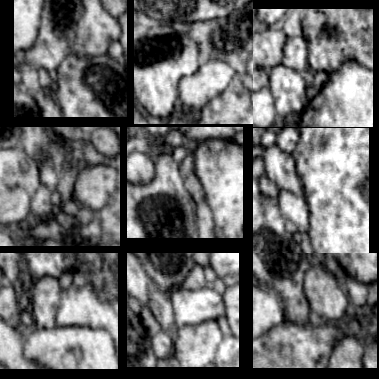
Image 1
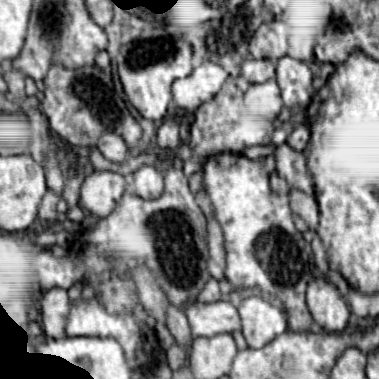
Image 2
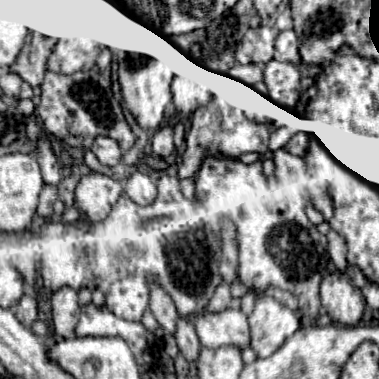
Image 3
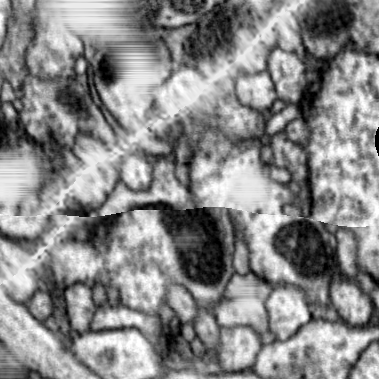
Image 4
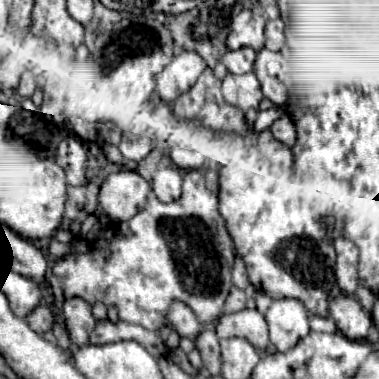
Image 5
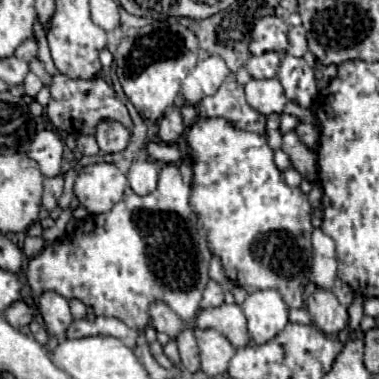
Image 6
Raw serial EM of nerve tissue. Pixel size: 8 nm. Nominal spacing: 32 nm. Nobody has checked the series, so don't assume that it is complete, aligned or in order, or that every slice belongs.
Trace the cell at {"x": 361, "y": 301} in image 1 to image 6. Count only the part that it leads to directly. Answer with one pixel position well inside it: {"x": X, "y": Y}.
{"x": 348, "y": 377}

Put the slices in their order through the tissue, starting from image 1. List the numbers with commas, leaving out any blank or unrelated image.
1, 2, 3, 4, 5, 6

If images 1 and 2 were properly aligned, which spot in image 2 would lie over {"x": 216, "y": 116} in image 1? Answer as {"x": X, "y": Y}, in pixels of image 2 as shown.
{"x": 209, "y": 119}

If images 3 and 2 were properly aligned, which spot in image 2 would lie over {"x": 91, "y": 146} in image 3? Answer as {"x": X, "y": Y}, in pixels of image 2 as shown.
{"x": 96, "y": 142}

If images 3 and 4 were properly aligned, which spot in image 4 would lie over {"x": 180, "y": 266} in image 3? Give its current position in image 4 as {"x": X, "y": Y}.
{"x": 194, "y": 258}

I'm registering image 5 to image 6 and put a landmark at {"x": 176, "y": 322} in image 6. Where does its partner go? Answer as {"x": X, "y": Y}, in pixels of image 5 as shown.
{"x": 199, "y": 328}

